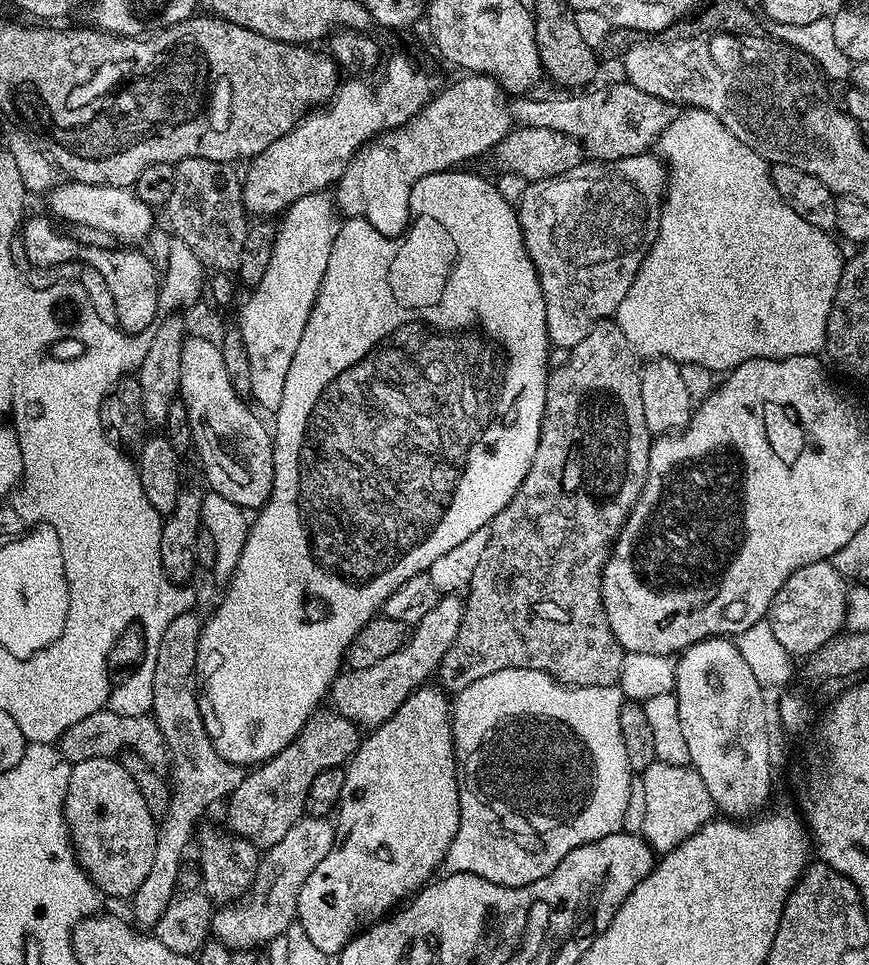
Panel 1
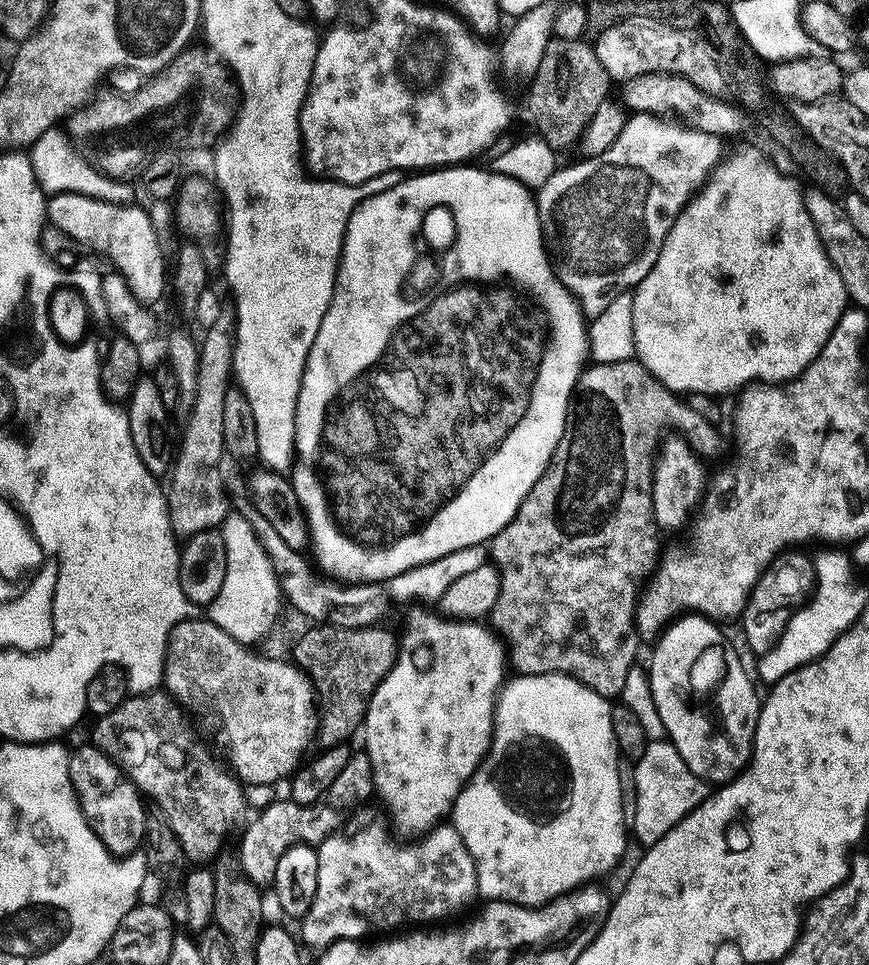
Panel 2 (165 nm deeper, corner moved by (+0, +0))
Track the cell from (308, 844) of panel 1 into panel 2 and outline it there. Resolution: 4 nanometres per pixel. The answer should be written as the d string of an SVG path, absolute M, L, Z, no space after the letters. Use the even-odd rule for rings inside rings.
M363 750L353 751L350 762L346 762L346 770L342 770L339 780L332 787L330 793L330 801L336 808L331 808L328 802L319 804L295 804L291 798L284 798L277 804L272 804L269 808L264 808L252 821L248 824L248 829L244 832L244 837L240 840L240 853L238 859L240 868L243 869L244 875L257 886L268 886L275 881L276 867L282 858L282 854L286 854L286 850L290 850L295 844L311 844L319 846L327 836L331 836L345 823L344 812L340 808L352 808L359 800L364 800L369 795L373 795L374 785L372 783L372 767L370 766L370 755Z

